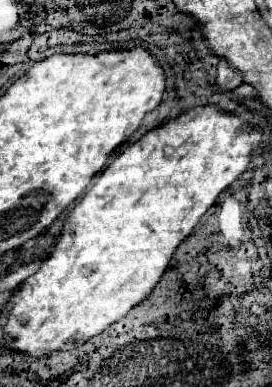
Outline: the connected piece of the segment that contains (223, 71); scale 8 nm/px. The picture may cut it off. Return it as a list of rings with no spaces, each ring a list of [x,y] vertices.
[[[221,59],[217,65],[217,85],[221,89],[235,89],[241,83],[243,83],[243,75],[235,71],[225,59]]]

